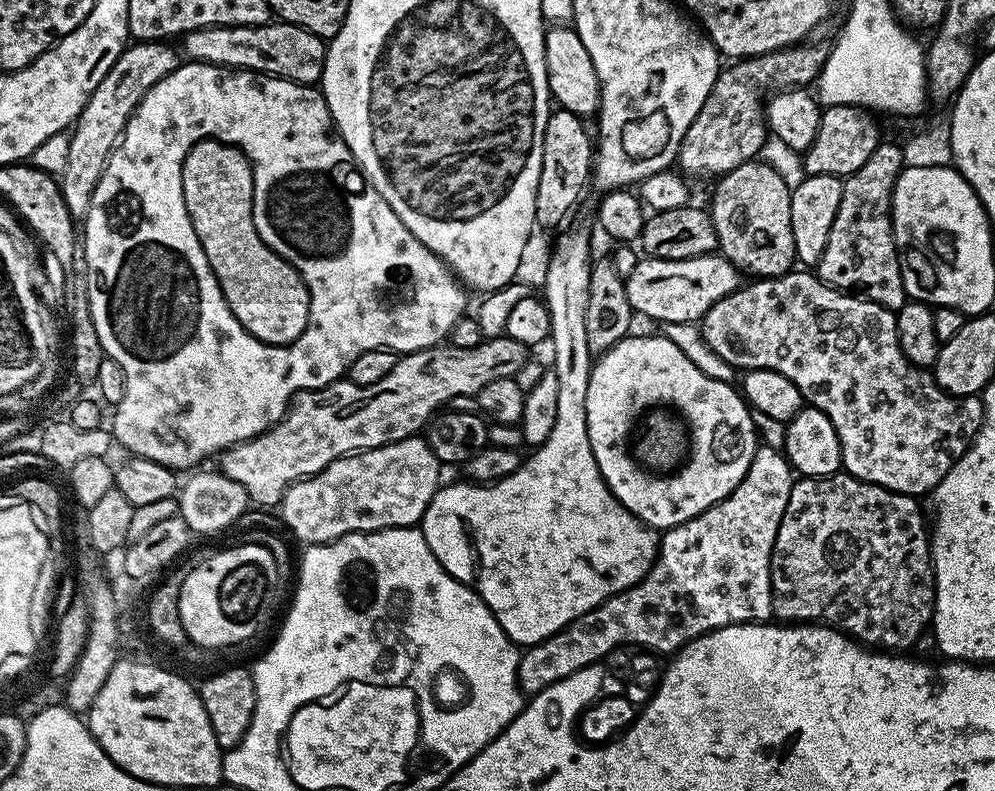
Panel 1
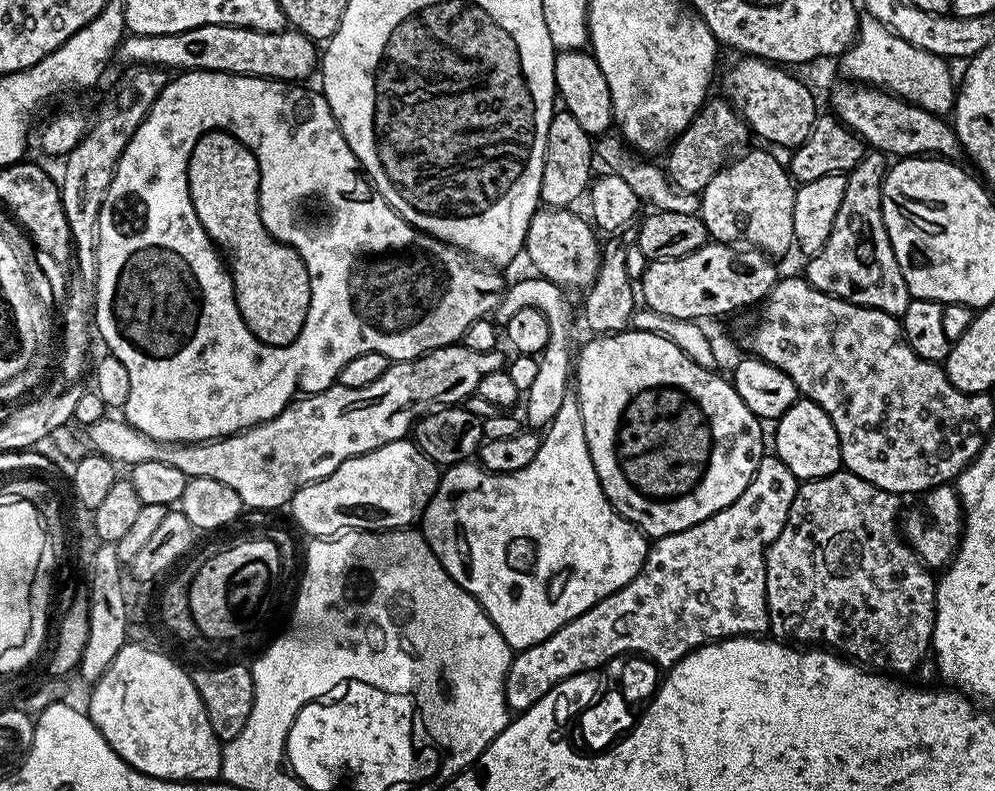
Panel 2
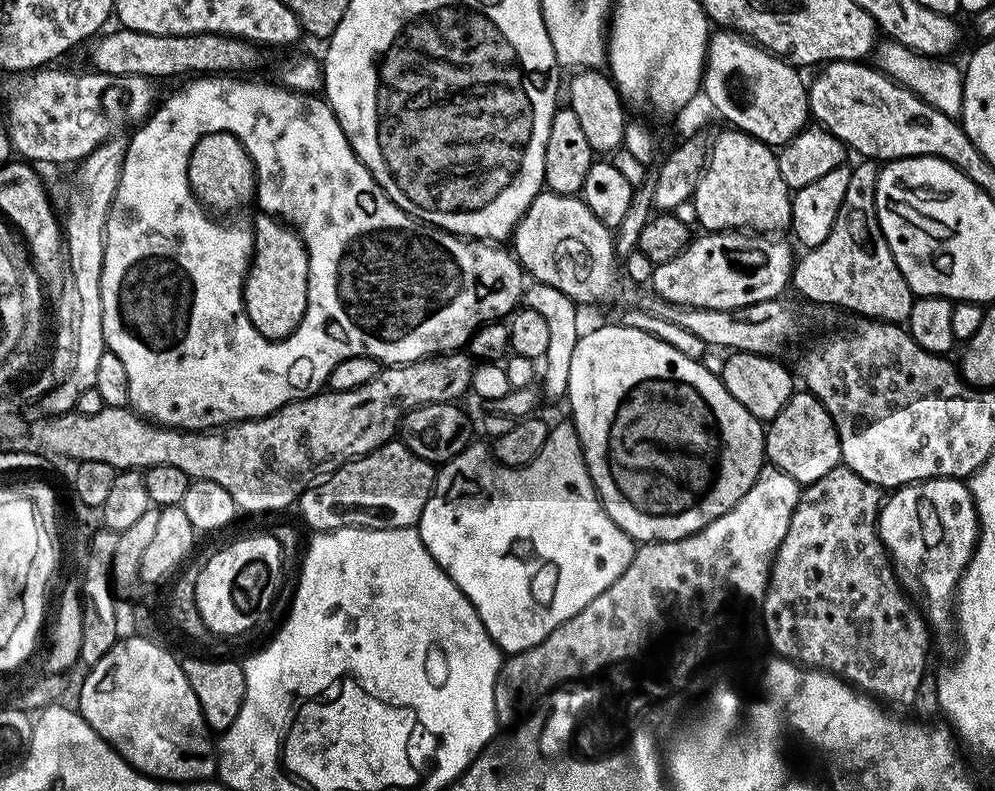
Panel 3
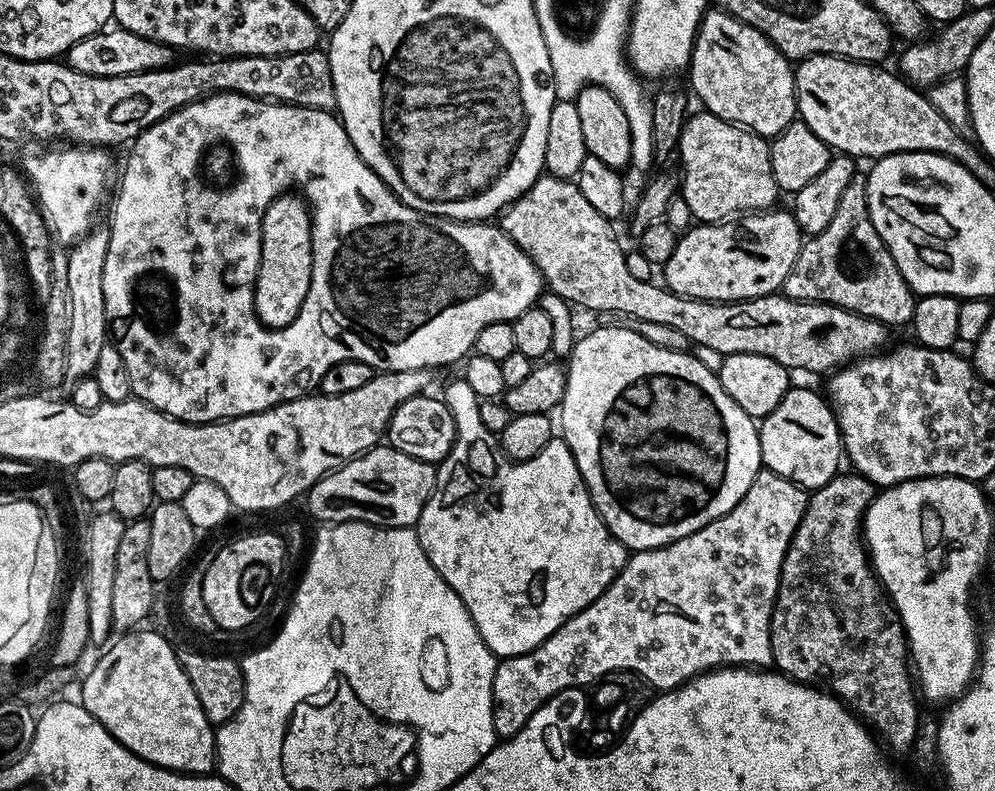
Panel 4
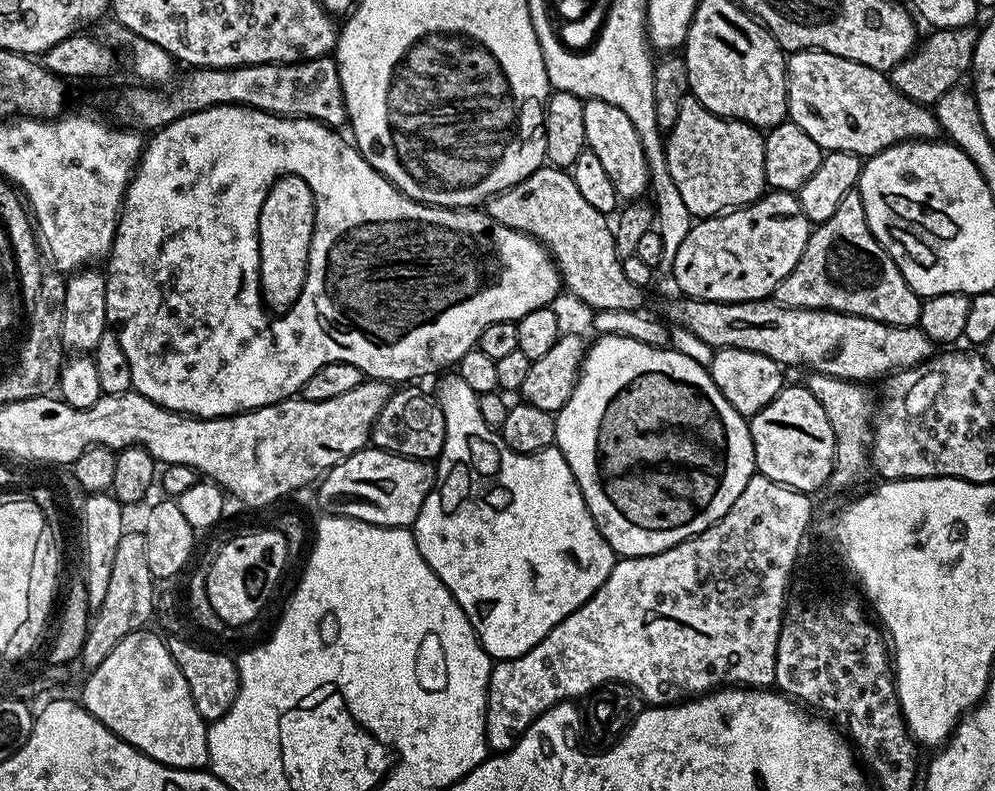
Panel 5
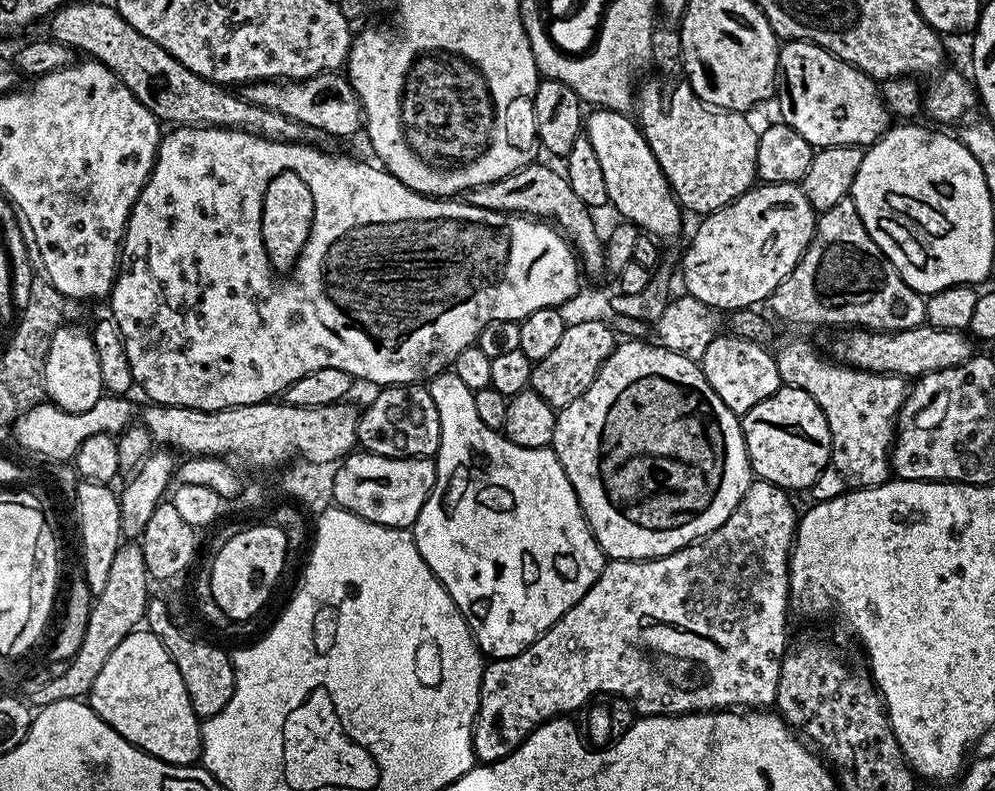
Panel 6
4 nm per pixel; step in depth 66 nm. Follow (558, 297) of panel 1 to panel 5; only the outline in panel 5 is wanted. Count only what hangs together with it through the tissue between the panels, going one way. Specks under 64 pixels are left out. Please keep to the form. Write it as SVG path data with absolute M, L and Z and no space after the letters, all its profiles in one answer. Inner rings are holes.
M444 374L437 380L440 381L436 384L434 399L440 405L442 418L446 418L446 442L434 464L436 485L430 490L414 525L416 545L422 558L426 558L426 562L434 570L434 574L438 574L441 582L448 587L450 594L458 602L458 606L462 606L470 626L480 639L480 644L487 650L493 661L513 660L526 654L534 646L538 646L538 642L542 642L550 634L550 630L554 630L554 626L558 626L558 622L562 622L571 612L584 605L599 590L602 582L606 582L606 578L610 578L618 557L610 546L610 542L606 542L606 538L598 530L598 526L582 498L582 490L559 448L555 446L543 448L540 452L510 450L510 446L506 446L499 431L486 426L486 421L482 419L482 414L478 410L476 392L470 390L470 386L459 374Z

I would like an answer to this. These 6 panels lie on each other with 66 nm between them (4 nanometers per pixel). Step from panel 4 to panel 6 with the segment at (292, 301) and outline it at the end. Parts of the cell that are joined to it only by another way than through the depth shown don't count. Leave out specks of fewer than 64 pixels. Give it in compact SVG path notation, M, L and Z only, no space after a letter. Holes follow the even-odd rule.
M283 171L269 184L264 195L260 233L262 242L266 246L268 261L272 263L277 273L287 274L296 267L296 260L310 238L315 209L315 193L293 171Z

